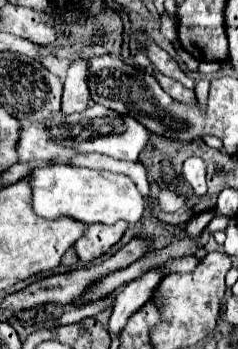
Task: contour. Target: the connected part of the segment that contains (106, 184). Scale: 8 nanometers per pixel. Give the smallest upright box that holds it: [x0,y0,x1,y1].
[25,165,145,225]

